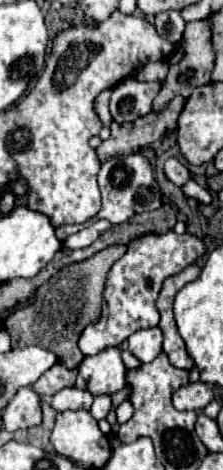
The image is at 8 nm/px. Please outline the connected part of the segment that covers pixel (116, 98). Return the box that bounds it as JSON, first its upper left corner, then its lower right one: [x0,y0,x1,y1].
[111,79,161,123]

